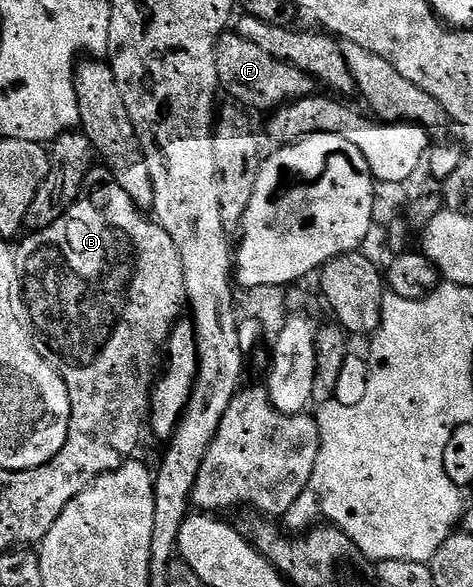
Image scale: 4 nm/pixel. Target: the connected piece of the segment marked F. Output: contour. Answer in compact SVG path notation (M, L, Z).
M227 31L219 38L217 53L217 73L220 88L231 95L236 104L253 111L273 111L305 96L314 94L317 84L310 75L289 63L283 63L265 53L252 42L245 41L238 32Z

